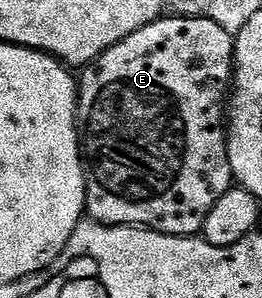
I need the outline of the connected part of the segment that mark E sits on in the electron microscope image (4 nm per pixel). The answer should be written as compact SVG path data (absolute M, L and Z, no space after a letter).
M163 16L157 22L148 24L132 32L124 40L108 48L89 66L81 71L78 82L78 132L82 147L82 161L86 168L86 214L89 221L105 226L145 226L161 234L171 234L189 238L202 234L208 220L208 212L216 208L216 200L224 196L235 185L234 173L226 151L226 132L224 119L228 114L228 95L232 90L234 73L235 35L229 34L220 24L207 18L187 18L185 16Z

